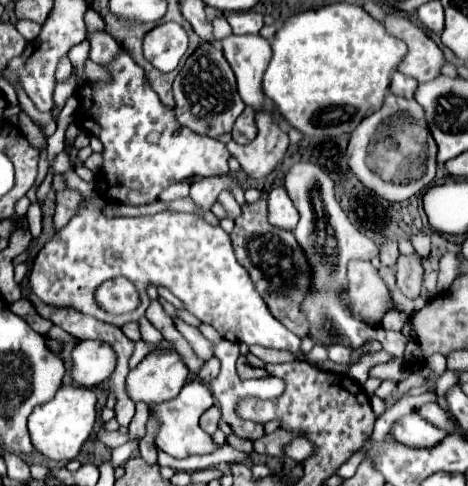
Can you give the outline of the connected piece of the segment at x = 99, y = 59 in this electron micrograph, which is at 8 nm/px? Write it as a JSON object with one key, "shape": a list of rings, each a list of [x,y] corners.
{"shape":[[[106,32],[88,36],[88,40],[90,40],[90,48],[92,48],[90,50],[90,58],[96,64],[106,66],[106,64],[114,62],[118,58],[118,54],[122,52],[122,46],[112,36],[108,36]]]}

